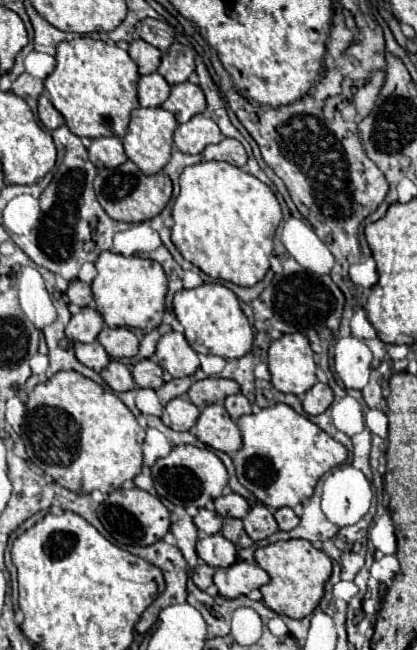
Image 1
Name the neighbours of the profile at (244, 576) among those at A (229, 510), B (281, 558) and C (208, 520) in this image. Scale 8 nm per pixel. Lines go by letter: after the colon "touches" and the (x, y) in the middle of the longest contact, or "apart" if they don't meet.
A: apart
B: touches (265, 571)
C: apart

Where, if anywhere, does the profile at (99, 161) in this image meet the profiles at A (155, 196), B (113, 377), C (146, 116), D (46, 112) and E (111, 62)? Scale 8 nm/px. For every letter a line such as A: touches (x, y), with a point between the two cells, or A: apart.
A: touches (114, 167)
B: apart
C: touches (124, 149)
D: apart
E: touches (105, 136)

